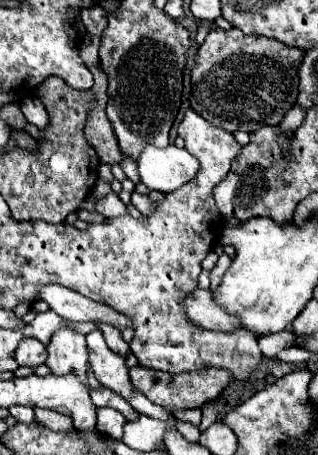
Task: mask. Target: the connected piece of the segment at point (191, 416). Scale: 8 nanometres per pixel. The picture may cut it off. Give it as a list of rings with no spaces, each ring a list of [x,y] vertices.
[[[189,408],[187,412],[173,412],[177,416],[177,420],[183,420],[183,422],[191,422],[195,426],[201,424],[201,410],[199,408]]]

